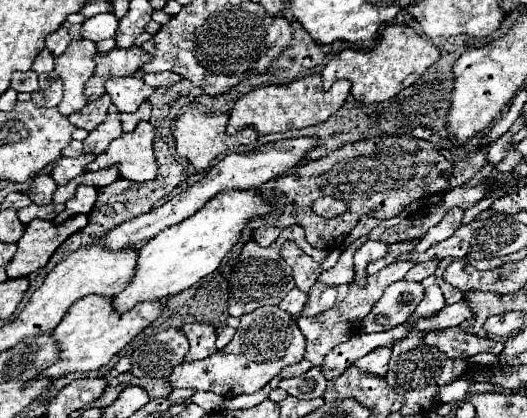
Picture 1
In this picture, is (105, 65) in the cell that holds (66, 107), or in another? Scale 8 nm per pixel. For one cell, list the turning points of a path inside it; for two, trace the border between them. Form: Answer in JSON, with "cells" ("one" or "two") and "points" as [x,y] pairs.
{"cells":"two","points":[[89,102],[84,95],[84,89],[88,79],[94,74],[94,57],[99,53]]}

